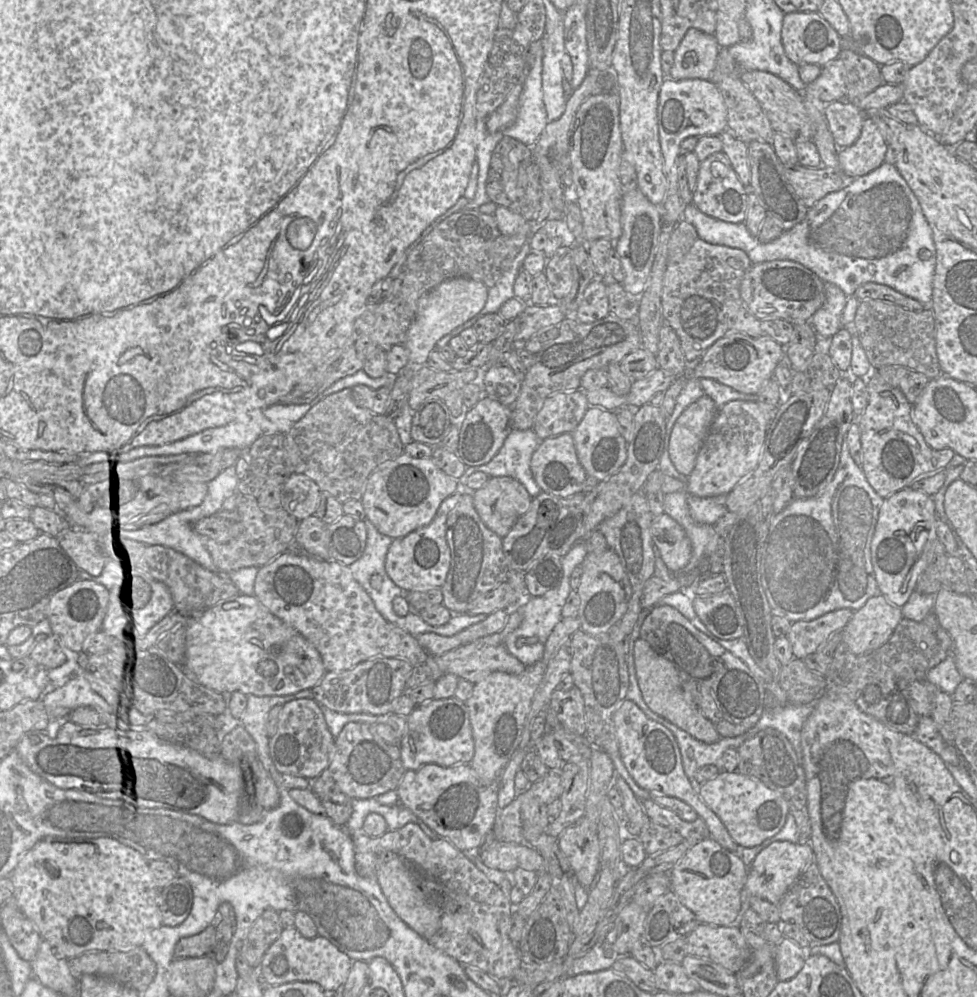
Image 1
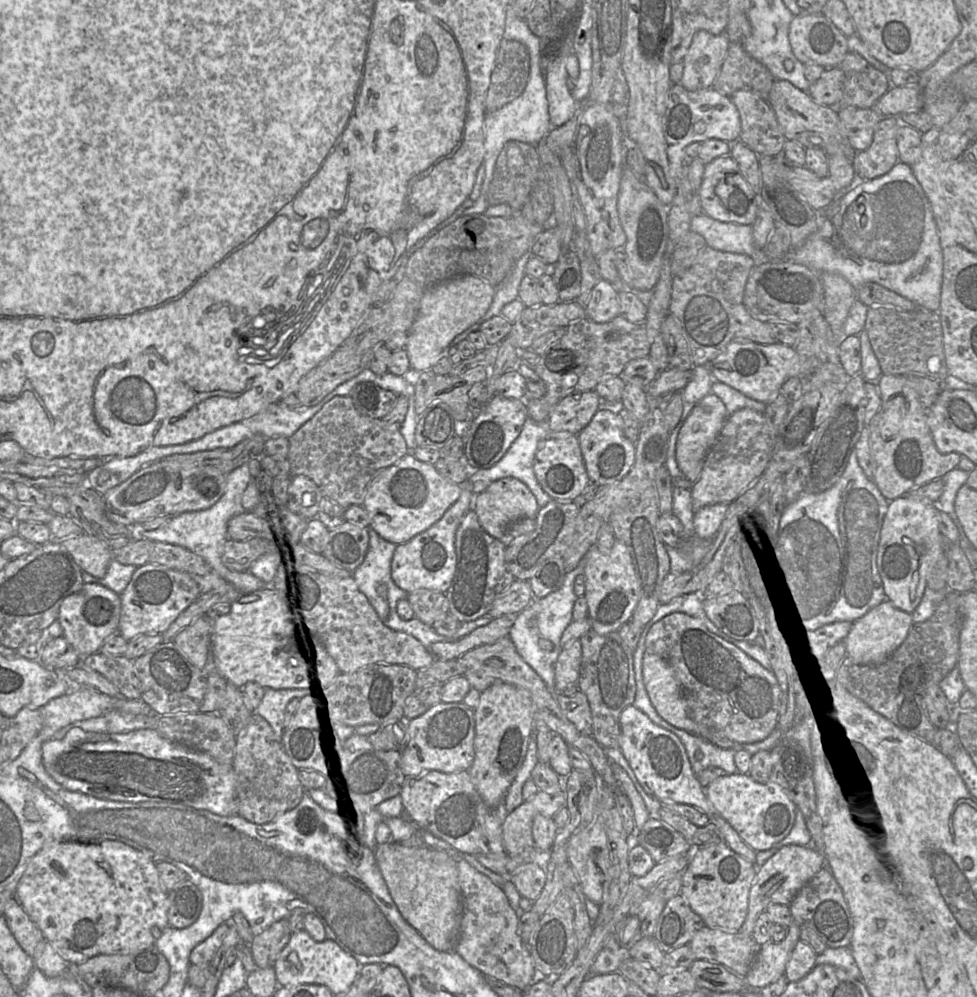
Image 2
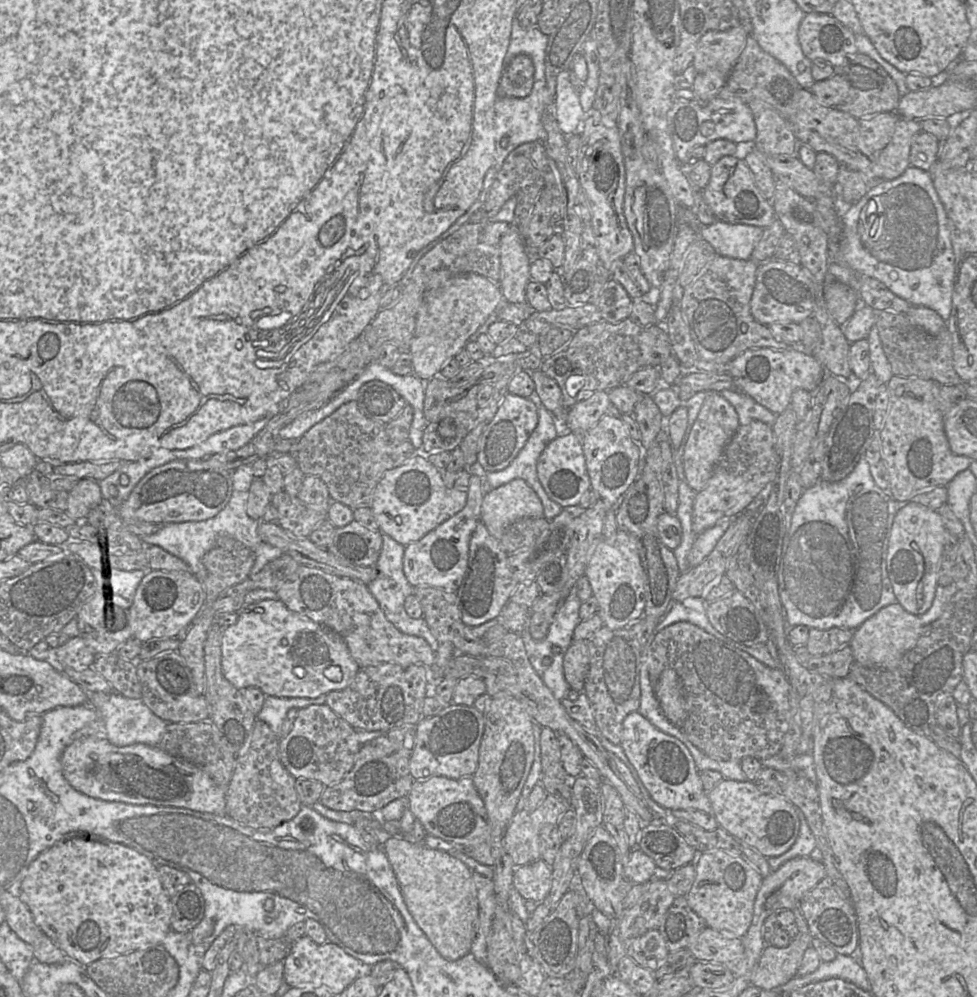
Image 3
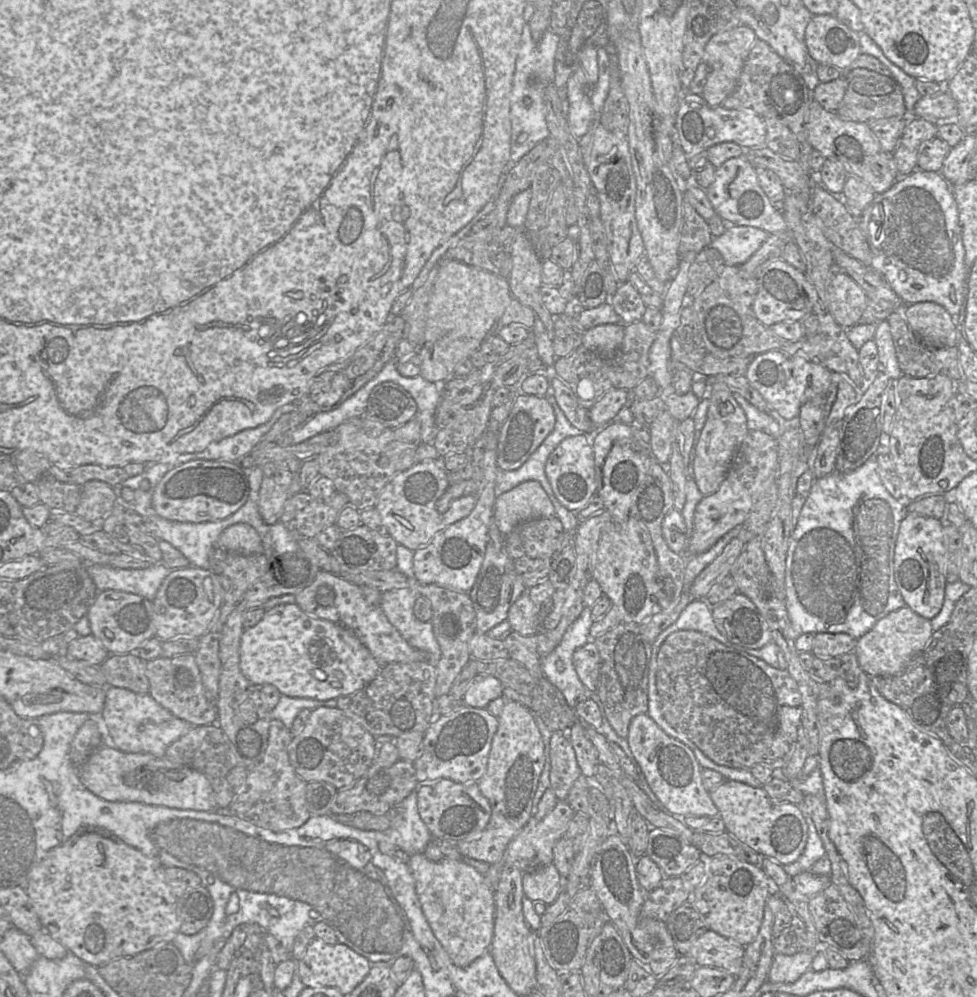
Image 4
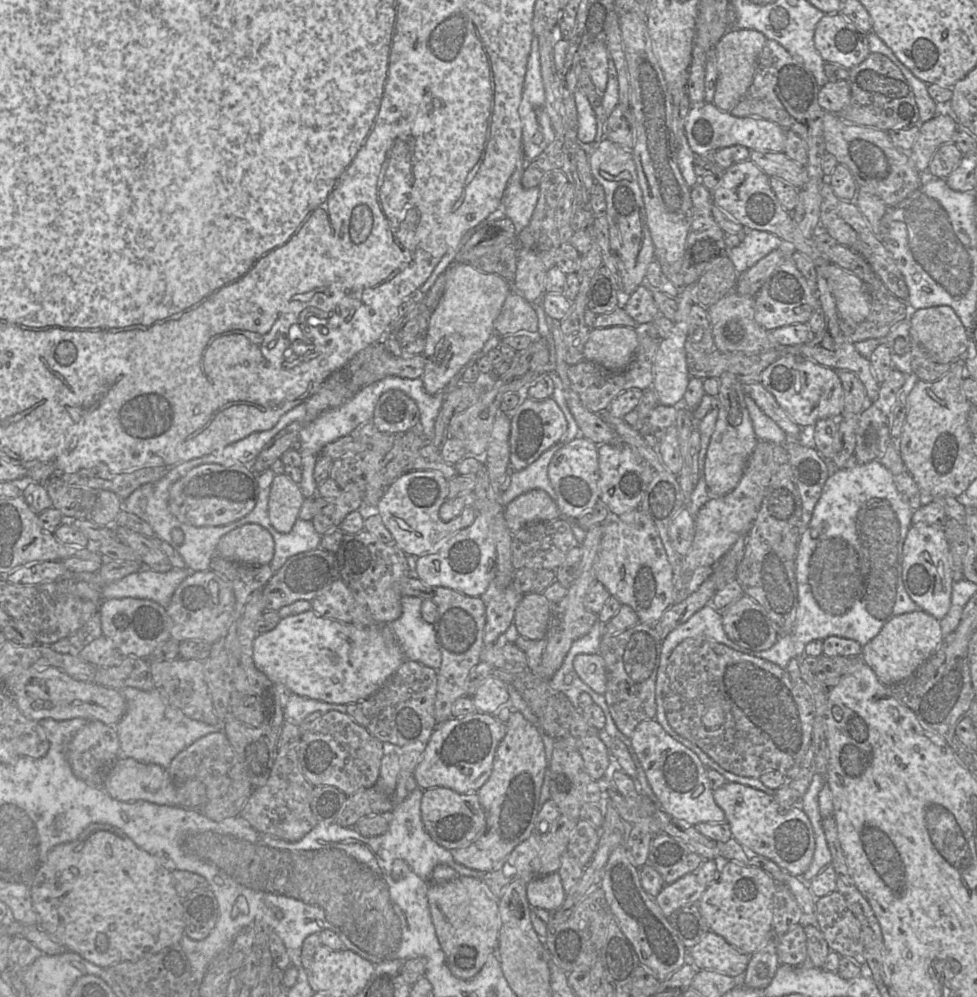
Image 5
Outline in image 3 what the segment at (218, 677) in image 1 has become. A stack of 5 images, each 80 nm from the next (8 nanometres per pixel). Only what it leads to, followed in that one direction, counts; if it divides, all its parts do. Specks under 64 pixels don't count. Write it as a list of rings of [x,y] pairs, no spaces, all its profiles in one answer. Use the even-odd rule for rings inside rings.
[[[280,600],[247,604],[221,641],[224,677],[237,689],[259,688],[266,696],[317,698],[346,688],[361,669],[334,630],[289,610]]]

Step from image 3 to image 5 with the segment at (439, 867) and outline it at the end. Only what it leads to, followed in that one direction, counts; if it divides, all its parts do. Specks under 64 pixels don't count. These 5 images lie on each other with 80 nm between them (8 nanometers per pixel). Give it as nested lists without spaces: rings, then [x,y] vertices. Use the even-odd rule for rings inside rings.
[[[460,875],[445,882],[429,881],[427,898],[435,932],[452,974],[462,980],[473,978],[497,947],[501,927],[497,897],[483,880]]]

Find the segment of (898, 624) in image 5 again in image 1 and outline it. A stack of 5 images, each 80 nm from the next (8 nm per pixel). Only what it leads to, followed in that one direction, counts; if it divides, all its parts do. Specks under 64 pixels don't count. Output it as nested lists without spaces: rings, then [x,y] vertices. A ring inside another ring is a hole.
[[[878,594],[869,598],[843,629],[843,643],[856,655],[866,654],[885,644],[903,619],[901,607]]]

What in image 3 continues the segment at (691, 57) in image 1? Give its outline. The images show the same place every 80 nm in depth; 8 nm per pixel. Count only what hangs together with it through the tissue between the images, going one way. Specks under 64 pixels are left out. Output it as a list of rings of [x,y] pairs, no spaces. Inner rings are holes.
[[[739,25],[725,31],[708,31],[701,37],[692,62],[695,80],[691,87],[700,101],[709,101],[718,96],[743,52],[749,36],[750,34]]]

